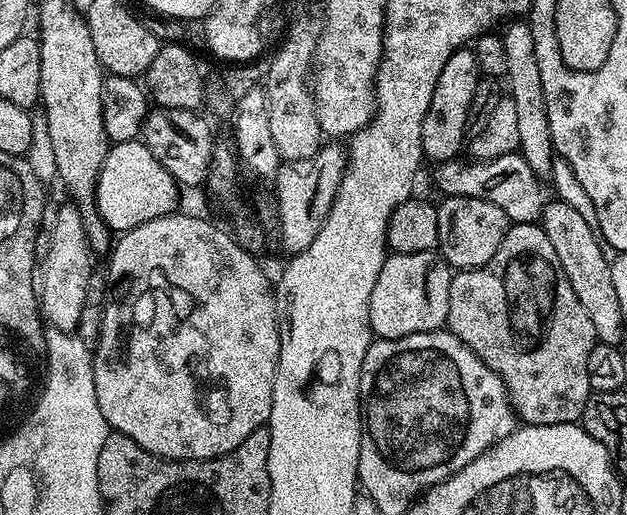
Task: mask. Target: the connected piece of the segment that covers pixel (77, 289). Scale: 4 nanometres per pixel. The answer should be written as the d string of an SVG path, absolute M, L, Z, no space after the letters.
M74 204L66 205L59 206L57 221L50 231L49 244L42 251L37 266L37 297L44 319L54 329L75 332L79 329L81 308L85 308L85 296L93 273L93 251L85 236L81 212Z

